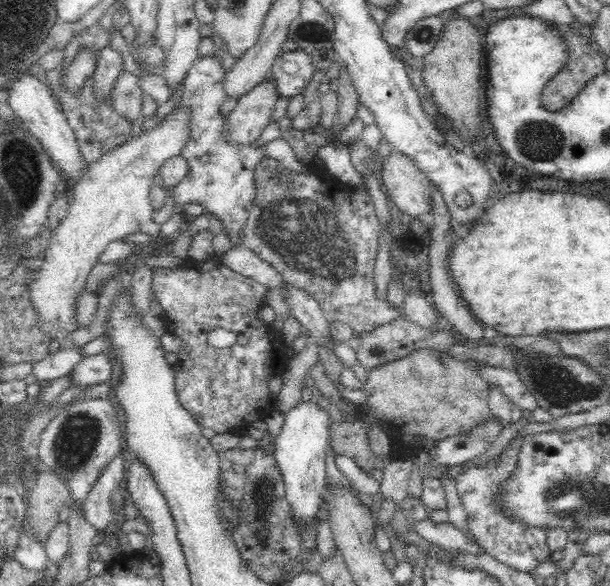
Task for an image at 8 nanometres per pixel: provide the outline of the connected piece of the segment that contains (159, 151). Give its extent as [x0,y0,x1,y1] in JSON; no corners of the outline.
[30,101,191,343]

